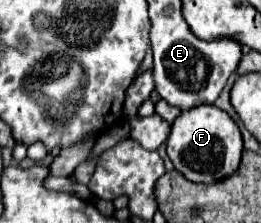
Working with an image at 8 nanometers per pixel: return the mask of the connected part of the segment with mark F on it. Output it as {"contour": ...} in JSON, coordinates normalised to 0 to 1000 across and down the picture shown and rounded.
{"contour":[[[770,471],[770,480],[739,480],[739,498],[701,498],[663,543],[655,596],[640,623],[640,695],[663,722],[670,758],[747,821],[816,821],[908,767],[916,722],[923,722],[923,677],[931,677],[931,623],[923,623],[923,587],[908,552],[831,471]]]}

